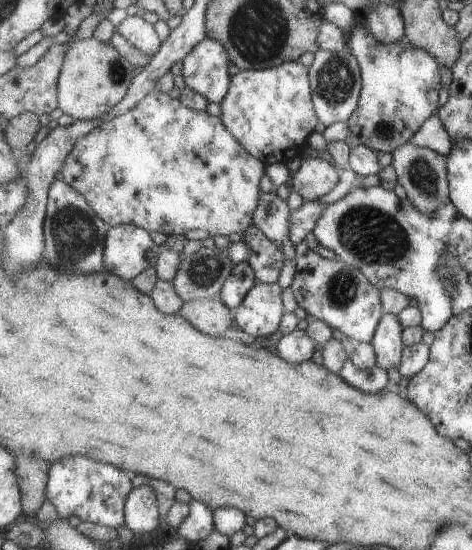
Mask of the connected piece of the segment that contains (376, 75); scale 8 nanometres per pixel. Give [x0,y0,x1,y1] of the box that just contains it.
[347,16,443,155]

